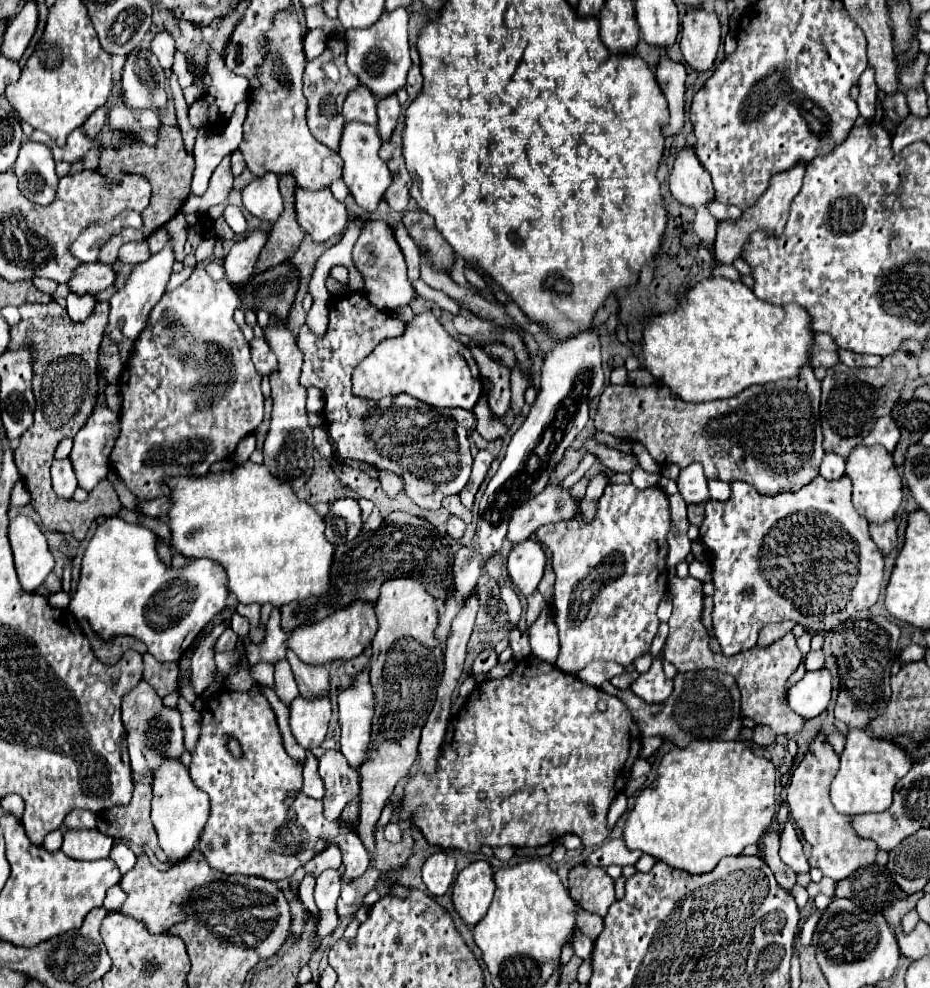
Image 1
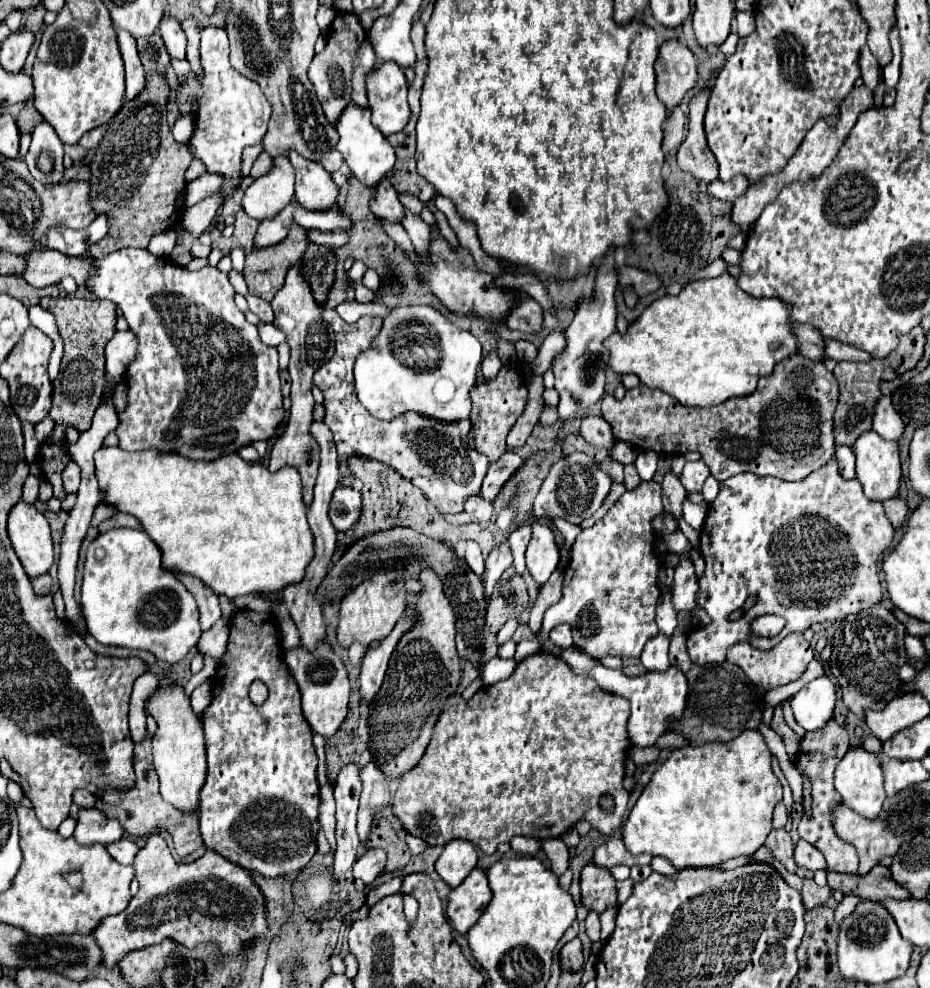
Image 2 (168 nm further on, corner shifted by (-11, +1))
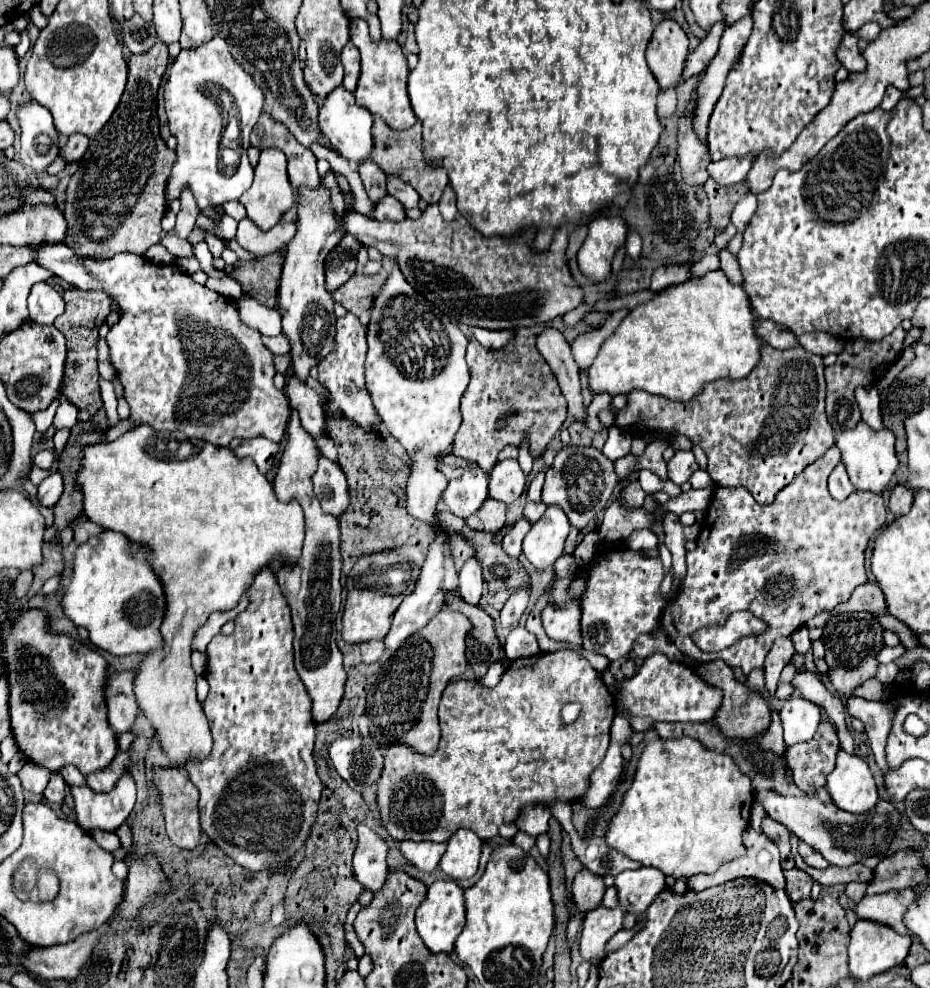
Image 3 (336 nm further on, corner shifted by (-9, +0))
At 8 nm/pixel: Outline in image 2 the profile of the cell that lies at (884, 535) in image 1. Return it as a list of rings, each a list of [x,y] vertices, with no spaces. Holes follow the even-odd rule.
[[[890,498],[884,502],[884,510],[886,510],[886,518],[892,522],[894,528],[900,528],[902,522],[906,520],[908,516],[908,506],[906,506],[906,500],[902,498]]]

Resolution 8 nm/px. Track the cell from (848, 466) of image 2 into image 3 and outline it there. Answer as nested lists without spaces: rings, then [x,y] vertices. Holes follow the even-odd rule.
[[[838,463],[836,469],[832,471],[832,475],[828,479],[828,489],[830,489],[830,495],[834,499],[846,499],[854,491],[854,487],[852,487],[852,483],[848,479],[846,467],[842,463]]]

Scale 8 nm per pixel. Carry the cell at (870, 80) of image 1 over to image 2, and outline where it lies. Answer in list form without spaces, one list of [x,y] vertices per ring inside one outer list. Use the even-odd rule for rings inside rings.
[[[864,46],[860,50],[858,64],[860,64],[860,76],[862,76],[864,84],[868,88],[876,88],[878,82],[880,82],[880,68],[878,68],[878,60],[872,56],[872,52],[868,50],[868,46]]]

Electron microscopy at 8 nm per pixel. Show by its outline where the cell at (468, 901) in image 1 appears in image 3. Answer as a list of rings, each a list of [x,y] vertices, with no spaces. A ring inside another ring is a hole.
[[[436,881],[416,911],[416,927],[424,945],[434,953],[450,953],[456,943],[456,935],[464,929],[464,889],[456,881]]]

